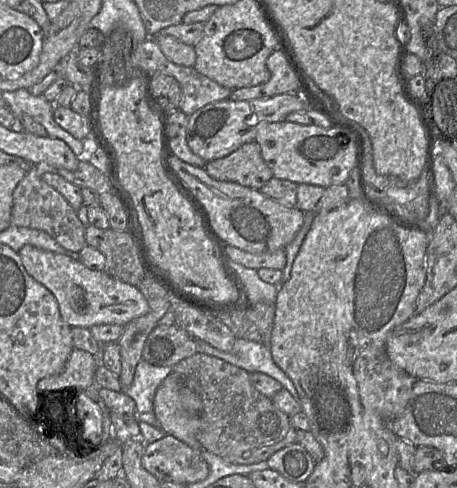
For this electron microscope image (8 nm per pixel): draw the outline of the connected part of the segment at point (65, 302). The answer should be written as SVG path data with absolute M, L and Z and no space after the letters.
M24 245L18 255L28 274L55 296L63 320L71 327L90 328L96 324L125 326L149 311L148 302L138 287L112 277L105 270L91 270L70 256L32 245Z

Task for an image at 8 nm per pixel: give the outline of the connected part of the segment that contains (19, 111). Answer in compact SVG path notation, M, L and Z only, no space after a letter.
M28 89L5 91L2 92L2 97L19 119L22 114L30 115L45 128L48 137L64 141L76 156L82 154L81 140L72 136L55 122L53 117L55 103L48 101L43 95L31 94Z

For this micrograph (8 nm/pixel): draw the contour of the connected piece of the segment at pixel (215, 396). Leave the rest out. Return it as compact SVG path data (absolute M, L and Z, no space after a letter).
M197 352L174 365L172 371L180 374L186 386L201 398L201 425L196 437L202 450L233 464L249 465L267 462L275 452L297 441L297 429L292 425L290 416L276 408L270 398L252 385L249 373L244 369L220 358Z

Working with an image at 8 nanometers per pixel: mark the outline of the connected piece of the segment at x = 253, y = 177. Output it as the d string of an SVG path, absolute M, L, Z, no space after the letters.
M255 141L242 145L223 158L206 162L204 169L215 180L237 183L254 190L260 190L274 177Z

